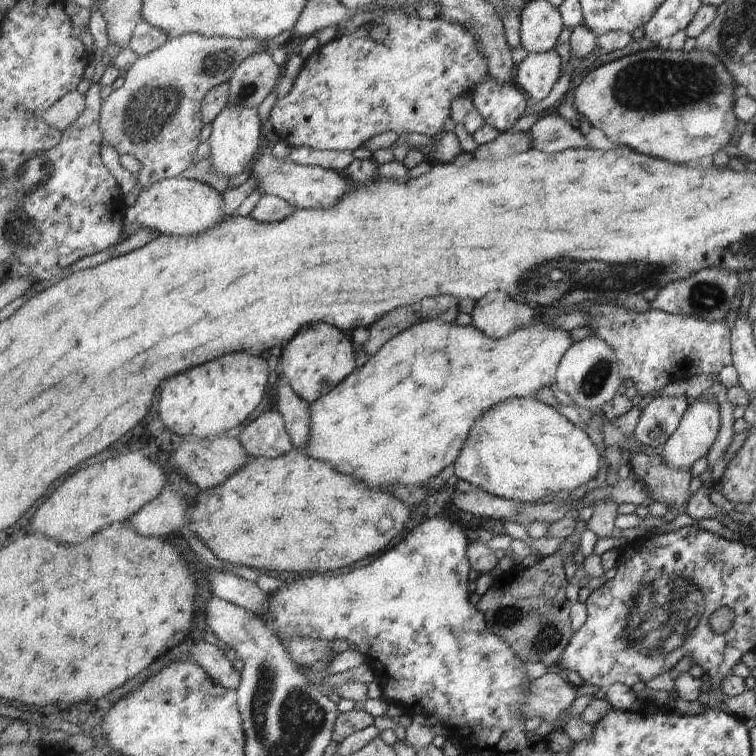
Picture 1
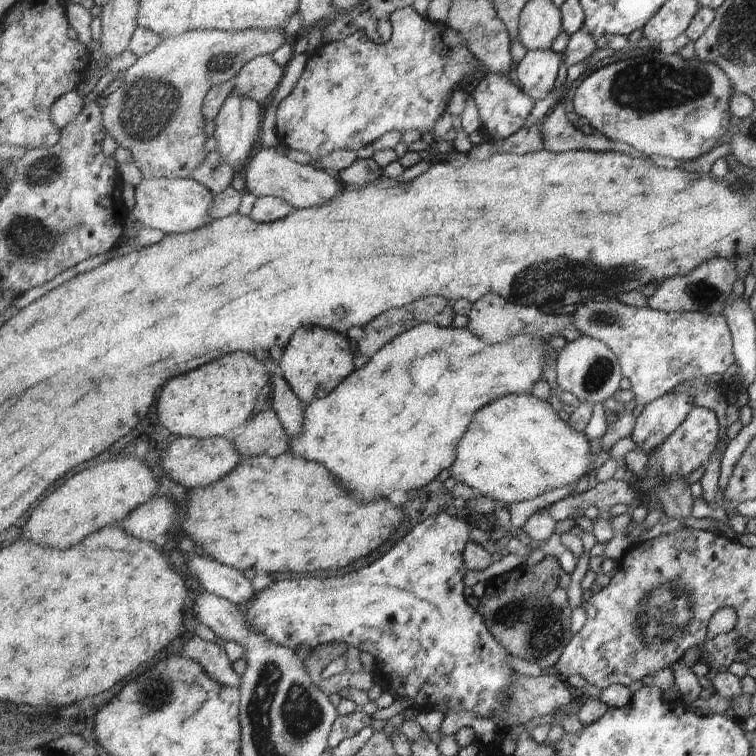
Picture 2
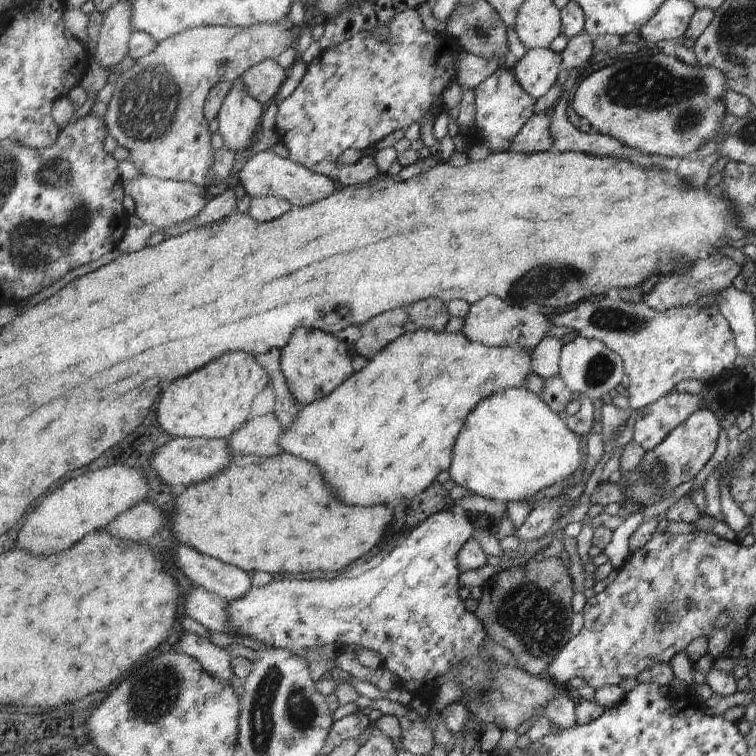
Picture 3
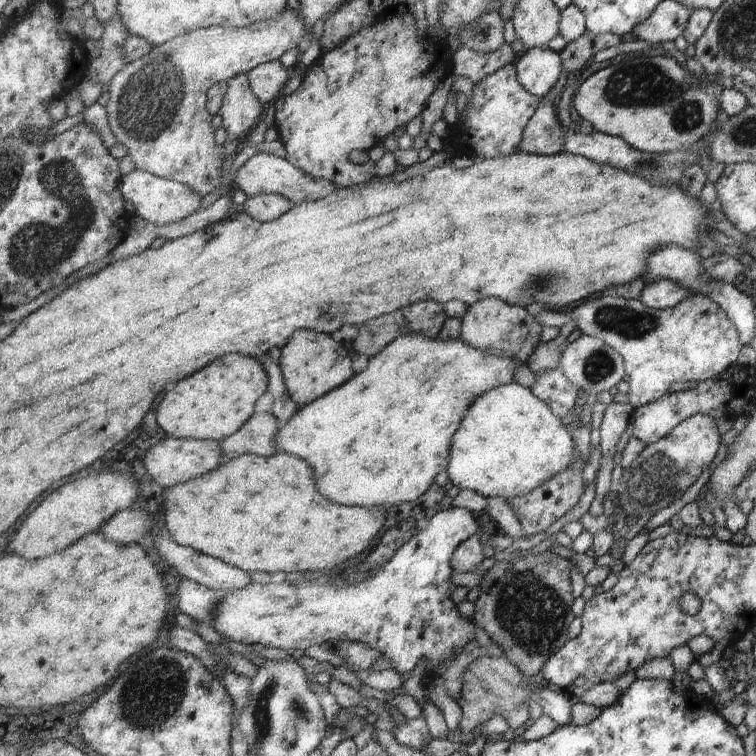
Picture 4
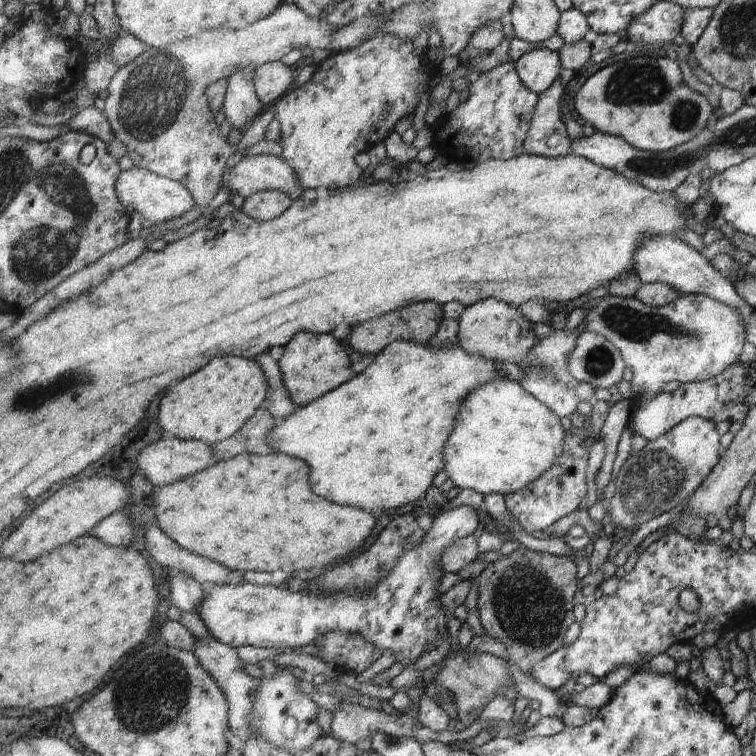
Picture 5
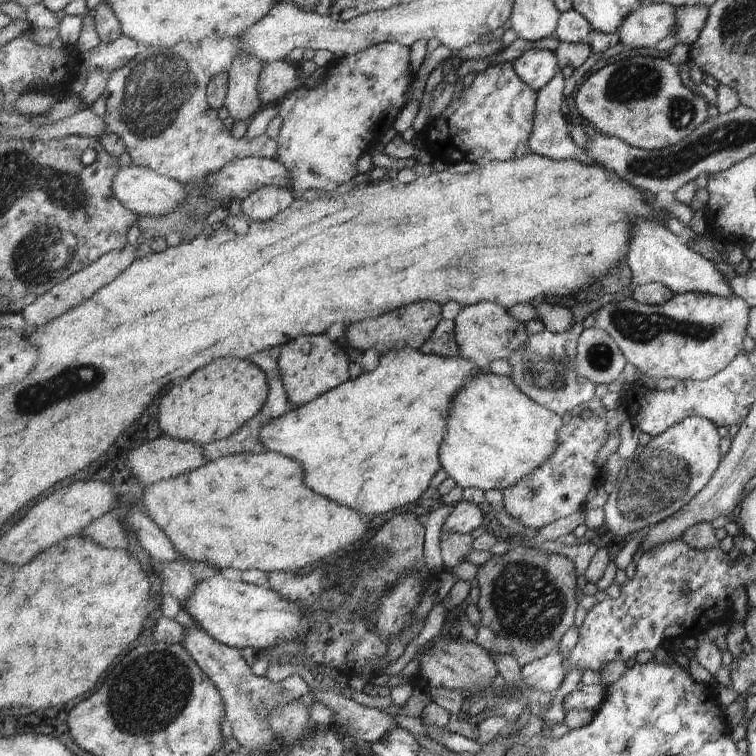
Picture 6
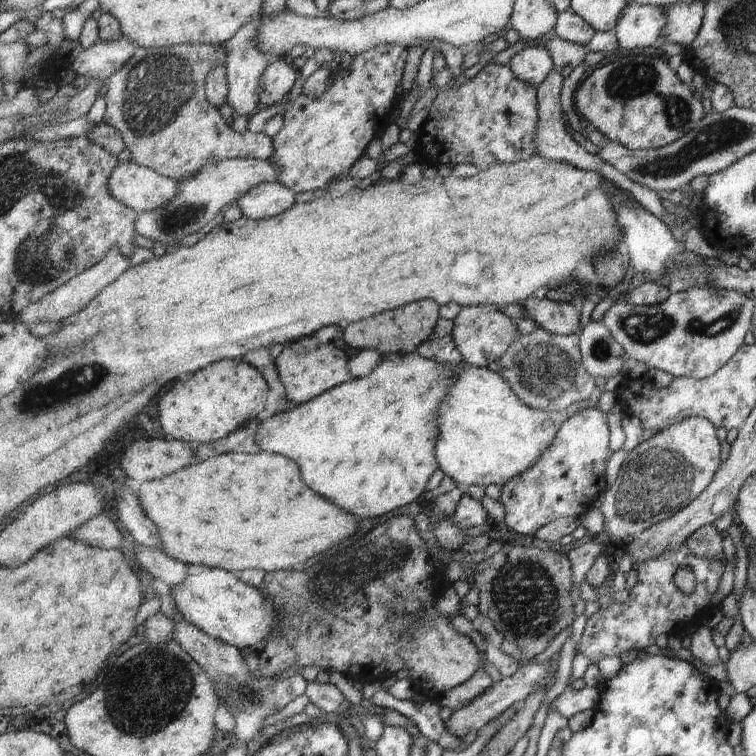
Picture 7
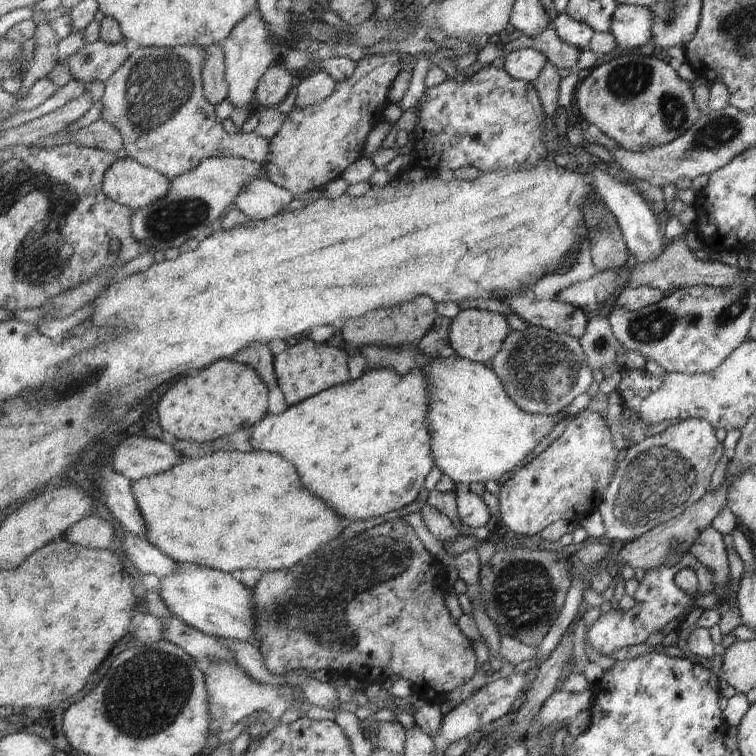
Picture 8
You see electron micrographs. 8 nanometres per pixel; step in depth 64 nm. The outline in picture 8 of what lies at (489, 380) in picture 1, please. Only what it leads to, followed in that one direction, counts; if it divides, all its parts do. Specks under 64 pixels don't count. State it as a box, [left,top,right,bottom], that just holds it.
[251,367,436,520]

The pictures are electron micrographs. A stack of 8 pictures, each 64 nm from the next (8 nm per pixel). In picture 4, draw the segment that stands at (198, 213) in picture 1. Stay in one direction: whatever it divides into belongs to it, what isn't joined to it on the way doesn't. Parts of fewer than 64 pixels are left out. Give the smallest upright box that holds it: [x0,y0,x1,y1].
[120,168,207,227]

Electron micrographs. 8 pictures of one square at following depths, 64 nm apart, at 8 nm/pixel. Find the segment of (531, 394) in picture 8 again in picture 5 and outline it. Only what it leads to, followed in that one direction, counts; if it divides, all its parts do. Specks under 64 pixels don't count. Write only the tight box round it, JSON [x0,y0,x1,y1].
[517,329,596,419]

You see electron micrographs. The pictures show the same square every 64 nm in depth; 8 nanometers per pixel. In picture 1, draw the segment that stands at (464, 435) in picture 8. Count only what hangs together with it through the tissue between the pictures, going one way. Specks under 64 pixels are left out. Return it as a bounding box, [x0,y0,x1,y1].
[454,397,603,503]

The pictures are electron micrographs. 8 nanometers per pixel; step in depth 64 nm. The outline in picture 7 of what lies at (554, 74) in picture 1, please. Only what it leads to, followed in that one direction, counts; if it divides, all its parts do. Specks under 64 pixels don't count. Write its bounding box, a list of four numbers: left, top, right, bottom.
[507,46,555,87]

